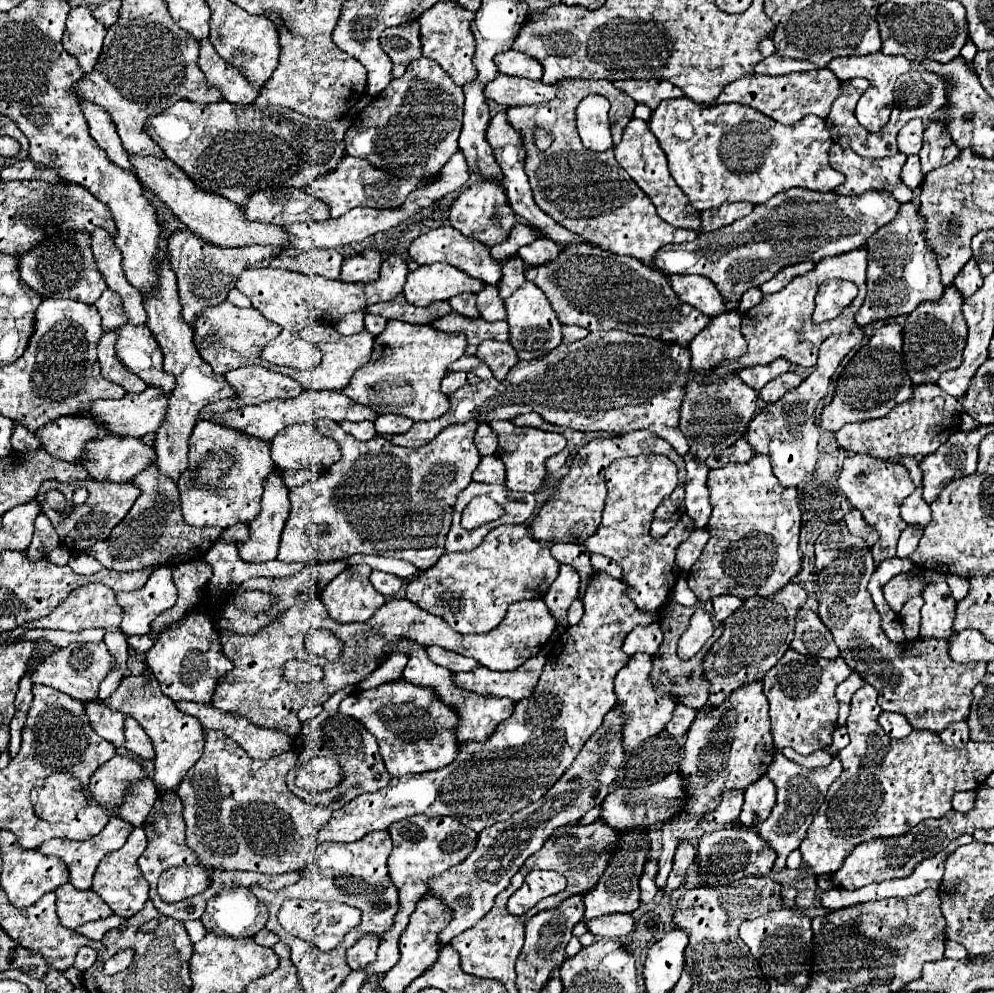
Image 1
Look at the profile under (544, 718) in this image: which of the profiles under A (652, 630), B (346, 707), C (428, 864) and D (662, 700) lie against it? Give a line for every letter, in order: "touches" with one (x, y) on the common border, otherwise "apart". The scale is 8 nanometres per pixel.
A: touches (630, 631)
B: touches (433, 769)
C: touches (434, 816)
D: touches (615, 677)

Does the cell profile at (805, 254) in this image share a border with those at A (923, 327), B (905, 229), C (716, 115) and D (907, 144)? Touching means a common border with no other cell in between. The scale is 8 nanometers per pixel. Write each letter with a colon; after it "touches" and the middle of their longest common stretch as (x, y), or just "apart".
A: apart
B: touches (882, 226)
C: touches (794, 188)
D: apart

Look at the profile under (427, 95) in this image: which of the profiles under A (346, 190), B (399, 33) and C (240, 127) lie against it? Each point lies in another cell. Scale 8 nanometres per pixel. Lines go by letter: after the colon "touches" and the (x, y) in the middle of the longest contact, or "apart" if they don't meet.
A: touches (384, 170)
B: touches (415, 60)
C: touches (344, 136)

